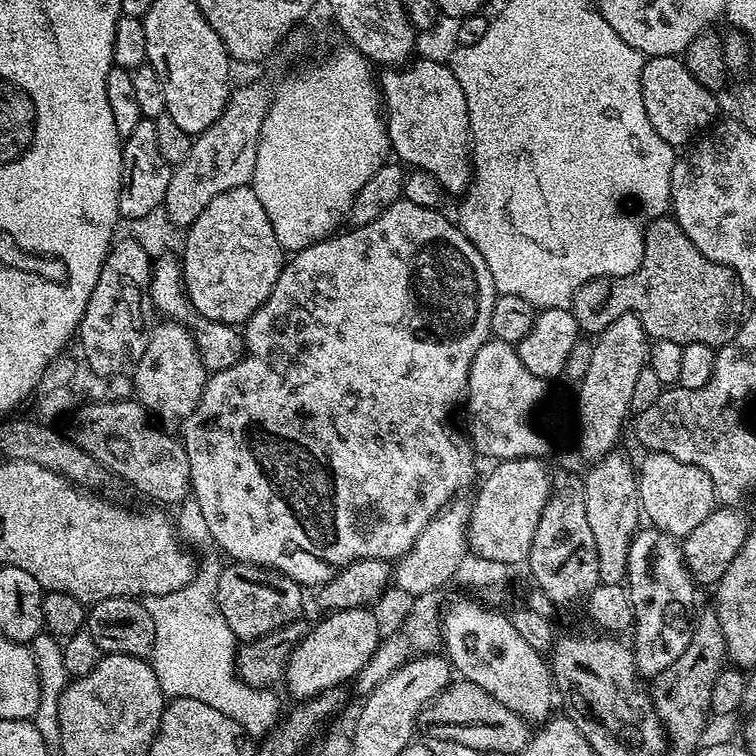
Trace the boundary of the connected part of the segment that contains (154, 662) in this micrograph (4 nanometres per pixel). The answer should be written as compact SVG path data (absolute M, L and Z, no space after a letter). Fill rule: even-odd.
M215 551L212 552L206 553L204 560L202 556L196 569L196 576L186 586L182 586L182 590L153 596L147 601L150 618L154 618L154 646L150 663L158 678L158 686L164 691L165 697L198 698L198 702L206 702L206 706L214 706L214 710L222 710L226 718L234 718L234 722L238 722L238 726L242 726L242 730L249 736L263 738L276 727L277 720L281 719L280 700L272 690L251 688L246 681L236 675L238 641L230 626L226 626L226 618L222 618L222 610L218 610L216 591L222 560Z

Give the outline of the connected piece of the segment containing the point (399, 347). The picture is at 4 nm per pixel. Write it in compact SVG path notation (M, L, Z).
M401 198L394 202L384 213L379 214L378 218L374 218L374 222L370 222L361 228L349 227L347 229L348 232L341 231L339 234L333 234L328 239L319 240L317 244L311 244L309 248L304 248L301 252L295 253L285 263L282 271L280 271L280 277L278 278L278 282L274 282L274 290L270 294L270 298L266 298L263 306L243 325L244 357L234 366L209 375L206 386L202 390L202 398L198 402L198 406L194 406L194 410L189 414L188 419L183 421L182 428L184 428L184 436L182 435L182 443L186 450L186 458L190 462L190 478L192 479L191 495L198 502L198 506L202 506L202 515L206 517L206 526L210 526L212 544L225 557L227 557L226 555L232 556L228 558L242 564L257 564L263 568L272 568L276 572L286 574L295 584L301 586L309 586L308 584L319 586L330 582L330 578L334 578L336 572L339 572L347 564L352 564L356 560L378 558L379 560L395 562L401 556L405 556L414 546L418 534L422 534L422 530L426 530L426 526L430 521L447 504L451 503L457 494L462 493L460 491L471 482L472 475L476 472L475 458L477 459L477 457L474 455L474 449L467 435L461 429L459 432L458 429L451 428L448 425L448 415L451 414L452 407L459 400L461 403L465 399L468 390L468 371L474 362L474 354L492 336L491 311L494 310L498 293L494 282L490 278L490 270L486 266L482 254L478 254L476 247L468 241L463 227L457 226L455 228L442 213L443 211L434 208L414 206L414 202Z

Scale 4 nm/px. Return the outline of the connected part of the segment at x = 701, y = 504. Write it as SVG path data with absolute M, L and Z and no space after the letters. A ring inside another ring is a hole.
M652 450L641 464L638 464L636 495L640 510L651 527L670 536L686 538L702 518L712 513L718 501L710 474L690 462L682 462L667 450ZM649 455L649 456L648 456Z

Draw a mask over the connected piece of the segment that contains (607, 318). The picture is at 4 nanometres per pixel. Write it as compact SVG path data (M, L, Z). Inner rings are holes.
M671 215L648 221L638 270L629 276L603 276L588 280L572 295L571 310L581 333L599 334L619 316L631 314L642 322L652 340L679 344L702 342L719 349L738 334L745 319L746 297L740 280L725 264L714 262L686 238Z

